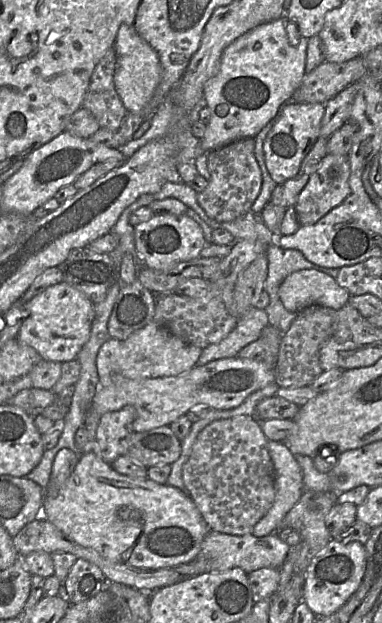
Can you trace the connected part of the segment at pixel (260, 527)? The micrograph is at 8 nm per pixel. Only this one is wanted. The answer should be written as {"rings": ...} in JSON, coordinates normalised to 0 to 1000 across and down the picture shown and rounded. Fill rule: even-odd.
{"rings":[[[741,709],[699,711],[717,750],[717,804],[699,823],[668,841],[660,859],[683,862],[723,856],[749,823],[780,806],[796,788],[791,753]]]}

